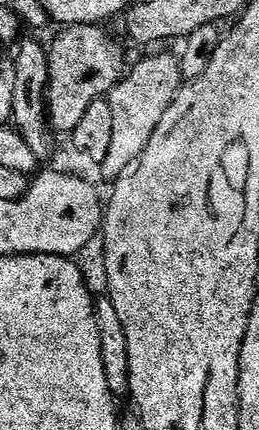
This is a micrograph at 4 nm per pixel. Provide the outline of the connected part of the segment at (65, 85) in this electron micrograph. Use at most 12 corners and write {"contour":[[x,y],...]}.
{"contour":[[98,24],[47,47],[49,127],[69,135],[125,73]]}

